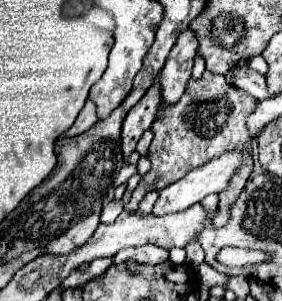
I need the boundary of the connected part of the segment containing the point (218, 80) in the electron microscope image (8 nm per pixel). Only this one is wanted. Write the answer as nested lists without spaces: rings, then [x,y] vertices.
[[[204,72],[200,80],[190,80],[186,94],[182,100],[170,108],[166,108],[156,122],[152,124],[154,140],[148,150],[148,158],[152,162],[150,172],[140,180],[138,188],[132,192],[132,200],[124,206],[128,212],[136,212],[140,200],[148,190],[162,190],[168,184],[180,180],[186,172],[204,162],[246,144],[250,132],[246,132],[246,120],[254,112],[258,100],[244,90],[230,86],[224,74]]]

